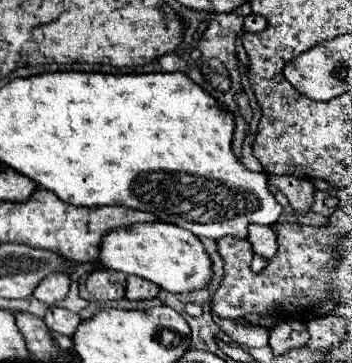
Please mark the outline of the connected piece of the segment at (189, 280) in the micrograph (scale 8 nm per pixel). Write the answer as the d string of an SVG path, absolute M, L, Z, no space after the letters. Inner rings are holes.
M165 222L137 224L137 228L123 228L123 230L111 232L109 238L105 238L105 244L101 246L99 260L103 262L103 266L107 266L111 270L119 270L125 274L145 278L145 280L149 280L149 282L157 284L159 288L173 292L173 294L189 294L193 290L207 288L213 280L213 262L211 262L211 256L207 254L207 250L203 248L201 240L185 228L177 228L175 224L165 224Z

